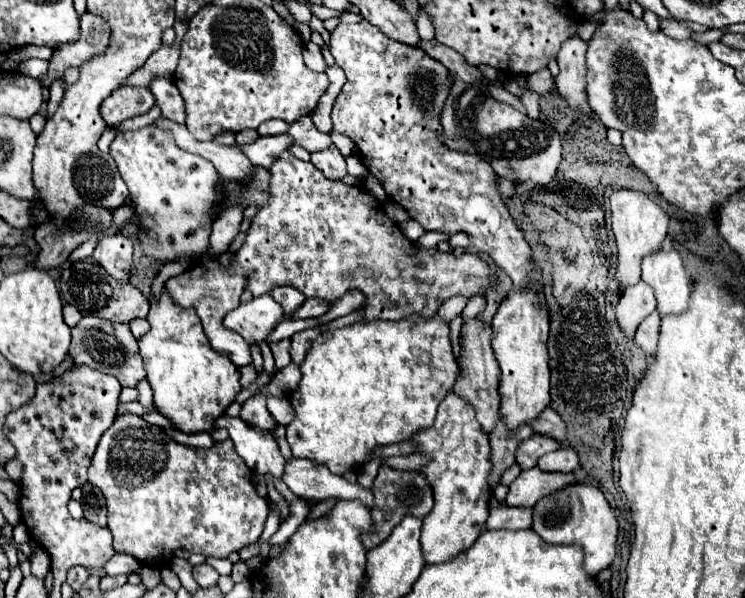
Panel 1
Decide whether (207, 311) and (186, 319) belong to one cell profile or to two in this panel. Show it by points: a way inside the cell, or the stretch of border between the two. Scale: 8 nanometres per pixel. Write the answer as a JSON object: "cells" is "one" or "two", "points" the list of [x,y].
{"cells":"two","points":[[174,304],[177,304],[177,307],[191,308],[193,311],[196,311],[197,319],[200,319],[204,334]]}

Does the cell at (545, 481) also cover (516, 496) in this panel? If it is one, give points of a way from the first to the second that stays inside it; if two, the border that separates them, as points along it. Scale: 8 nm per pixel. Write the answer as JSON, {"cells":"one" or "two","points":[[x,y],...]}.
{"cells":"one","points":[[531,488]]}

